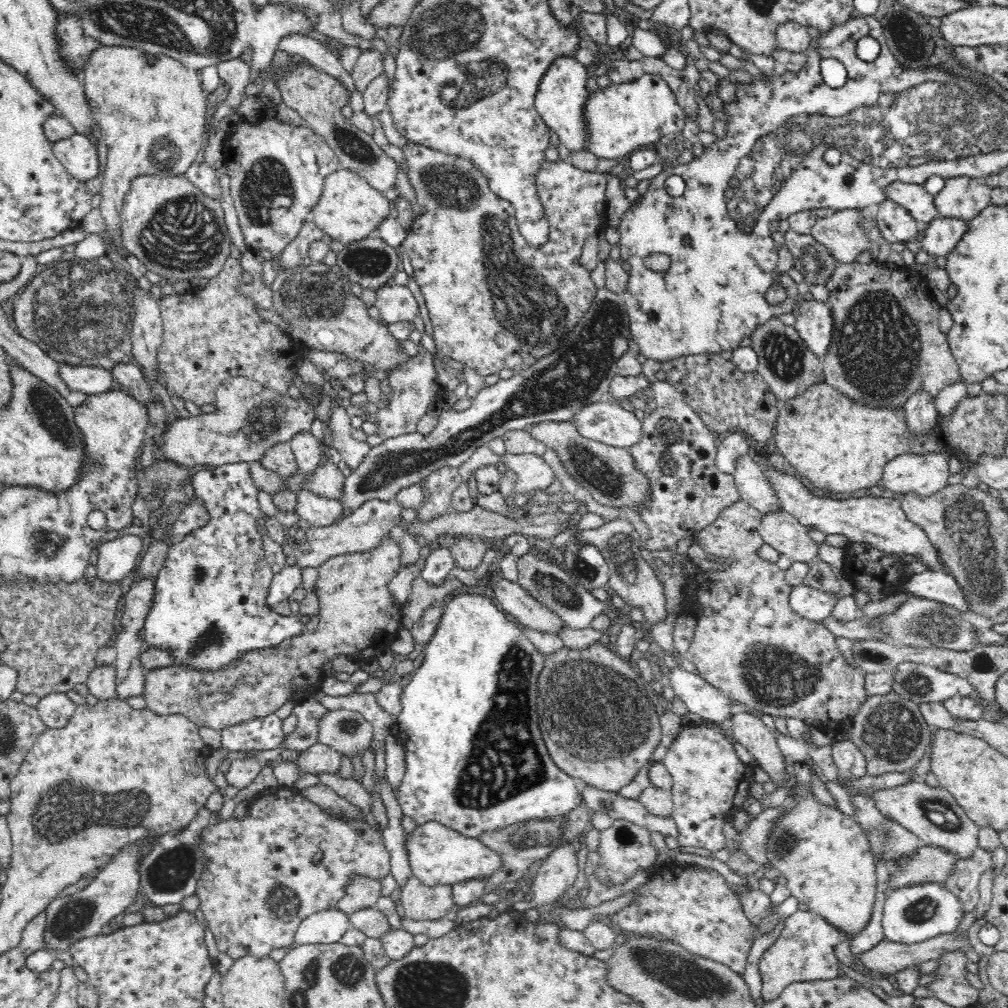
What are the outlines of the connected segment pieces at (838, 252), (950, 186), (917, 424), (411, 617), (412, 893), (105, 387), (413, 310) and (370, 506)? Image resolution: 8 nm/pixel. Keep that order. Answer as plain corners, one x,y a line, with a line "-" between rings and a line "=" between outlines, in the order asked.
856,208
835,211
830,217
816,221
810,237
828,251
836,264
855,262
871,246
871,240
858,225
860,216
=
952,177
945,179
944,188
938,194
933,195
933,201
940,217
969,221
976,218
984,208
991,204
991,187
978,178
=
914,392
904,406
903,417
907,430
915,438
932,434
938,418
934,400
927,395
927,392
=
418,576
412,581
411,594
408,598
408,606
402,607
401,626
411,630
412,626
422,618
424,611
436,602
446,602
450,593
446,585
431,585
424,577
=
414,876
400,890
400,901
407,918
420,920
440,920
455,909
451,897
452,886
428,886
=
60,363
60,375
72,391
87,395
99,395
117,388
114,376
107,369
99,366
=
384,286
376,293
375,307
380,311
380,318
386,324
396,322
409,323
419,312
416,300
407,287
=
396,498
387,502
372,499
356,508
351,515
344,517
337,524
307,528
305,548
296,550
295,564
300,568
317,568
332,557
349,552
364,552
378,546
380,539
383,539
386,533
397,533
398,519
402,518
400,510
401,505

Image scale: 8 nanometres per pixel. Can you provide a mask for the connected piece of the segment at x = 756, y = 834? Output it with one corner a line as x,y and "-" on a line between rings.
784,804
778,808
767,808
749,822
748,826
734,836
734,838
728,840
725,846
726,852
729,855
733,853
746,853
746,855
754,860
754,863
758,863
759,866
768,863
766,859
766,846
768,831
771,829
773,822
779,817
779,814
788,805

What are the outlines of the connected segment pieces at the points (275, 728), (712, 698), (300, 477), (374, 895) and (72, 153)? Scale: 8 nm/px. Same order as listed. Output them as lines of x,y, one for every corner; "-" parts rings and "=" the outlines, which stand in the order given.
276,714
257,718
256,721
231,727
220,732
222,747
228,751
251,752
270,751
283,746
285,735
282,724
=
667,666
670,680
678,697
687,706
688,712
698,714
704,721
712,723
712,727
722,726
727,720
733,720
732,699
700,676
688,673
678,667
=
310,429
295,434
289,443
297,469
295,474
287,477
286,489
300,491
301,483
324,461
324,448
=
354,876
346,888
346,896
338,902
335,908
349,917
356,910
375,907
378,898
380,898
380,883
377,880
=
75,133
53,143
53,154
74,178
86,181
95,178
100,170
94,140

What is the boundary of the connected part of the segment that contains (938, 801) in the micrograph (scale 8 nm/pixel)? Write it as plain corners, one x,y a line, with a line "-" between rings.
918,780
900,787
872,790
872,792
854,792
854,797
871,798
875,808
888,820
908,829
920,845
934,846
959,854
961,859
970,858
978,849
979,828
968,818
964,809
944,788
930,787

